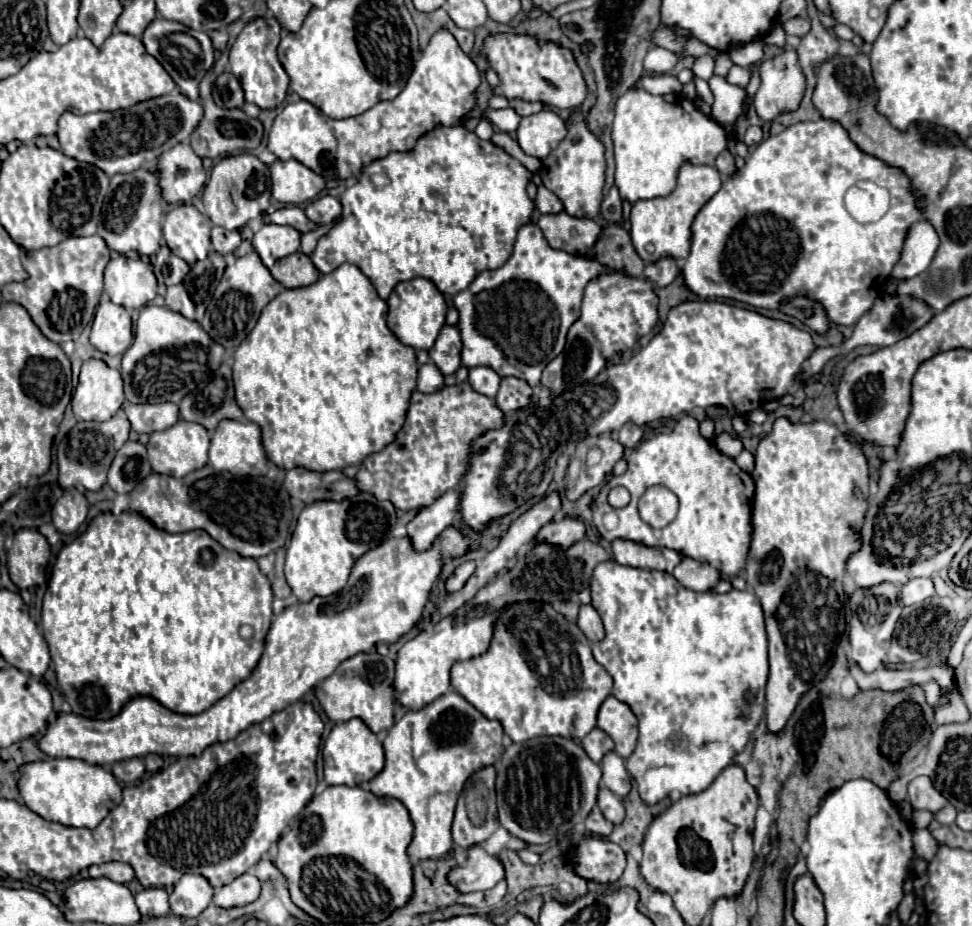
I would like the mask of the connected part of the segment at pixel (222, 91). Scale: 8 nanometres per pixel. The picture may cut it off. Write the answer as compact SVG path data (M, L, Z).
M224 72L216 78L212 88L214 102L222 108L242 108L244 106L244 90L240 80L232 72Z

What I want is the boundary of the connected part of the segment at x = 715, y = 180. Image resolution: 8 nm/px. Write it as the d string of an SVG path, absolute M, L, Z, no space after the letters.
M686 162L678 172L678 186L670 196L636 202L630 214L630 236L638 256L646 264L654 264L666 256L674 260L684 260L690 246L690 224L700 208L720 190L720 186L722 178L714 166L696 166Z

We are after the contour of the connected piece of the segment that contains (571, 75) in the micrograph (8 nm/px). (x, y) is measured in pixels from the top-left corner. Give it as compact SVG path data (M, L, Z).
M512 34L488 36L484 48L490 66L496 70L500 78L496 94L506 96L508 100L512 98L528 102L540 100L556 108L576 108L584 102L588 94L582 72L576 66L572 52L566 48L558 48L550 42L538 42L536 38L530 36L512 36Z

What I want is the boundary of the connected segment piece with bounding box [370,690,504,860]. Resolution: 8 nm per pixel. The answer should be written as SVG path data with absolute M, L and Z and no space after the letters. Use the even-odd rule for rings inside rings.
M450 690L448 694L436 698L432 704L424 706L422 710L410 710L404 714L402 720L398 720L384 736L384 752L386 752L386 766L384 770L372 778L370 782L370 792L378 798L396 798L400 800L414 822L414 838L412 844L408 846L408 854L412 858L428 860L428 858L444 858L446 854L452 852L452 818L456 810L458 796L462 794L462 788L466 780L486 768L492 766L504 752L502 746L502 736L504 730L500 722L488 720L484 714L480 714L470 702L466 702L458 692Z

